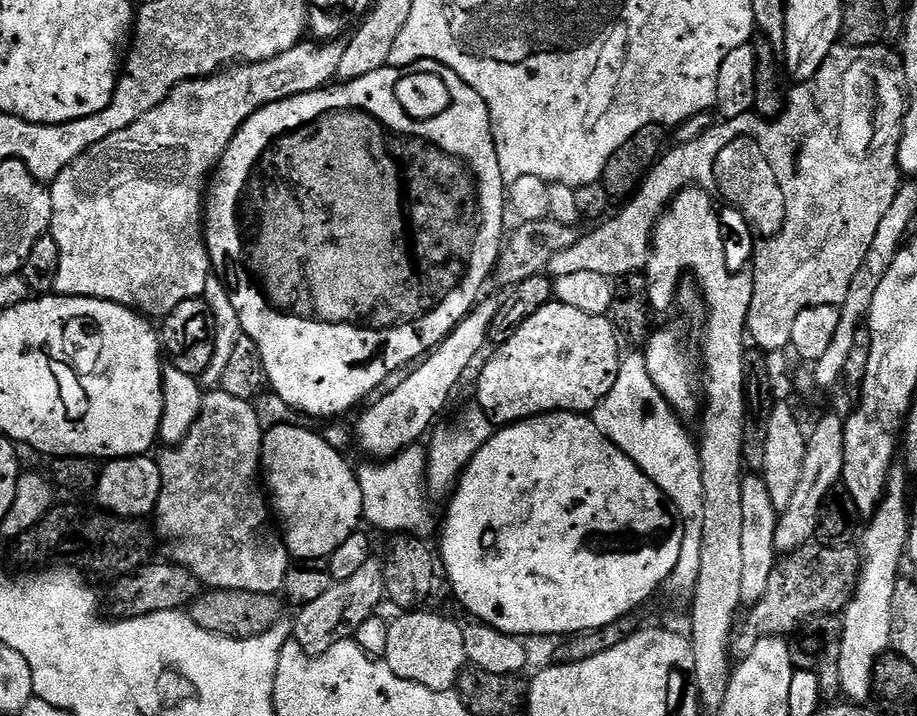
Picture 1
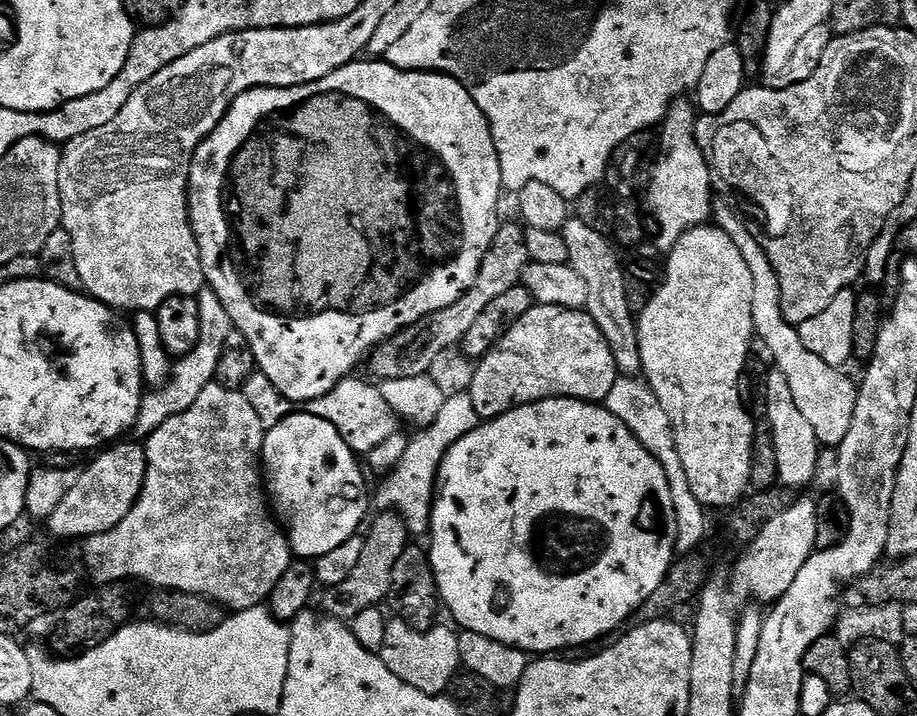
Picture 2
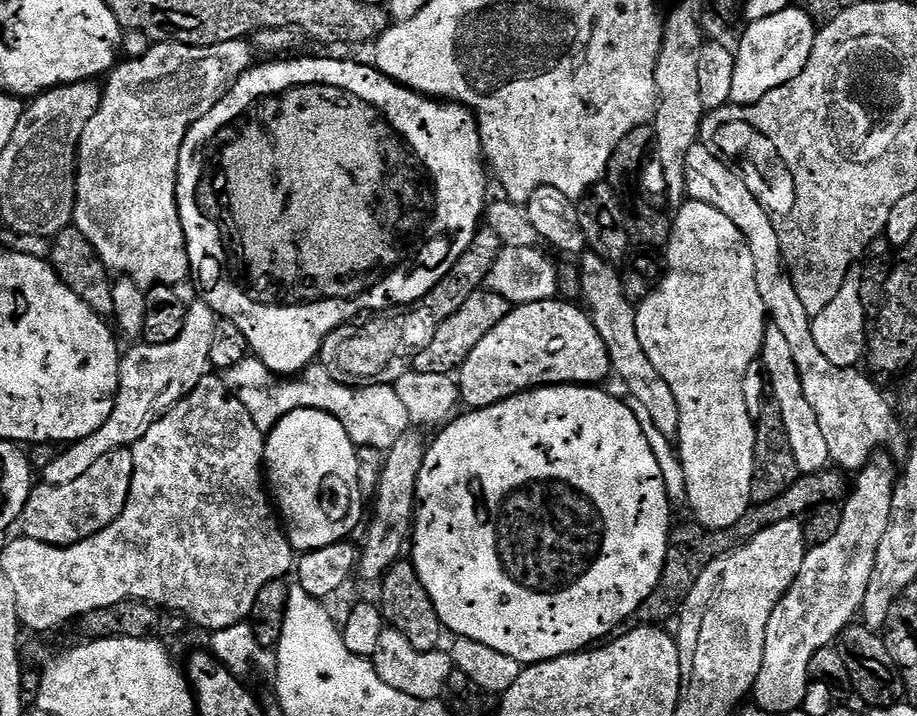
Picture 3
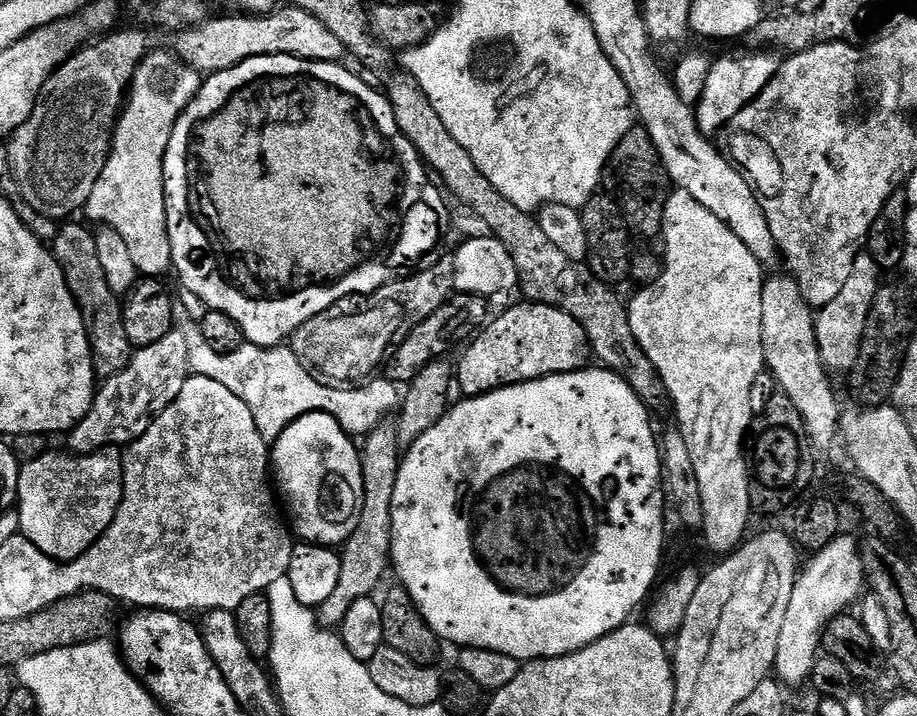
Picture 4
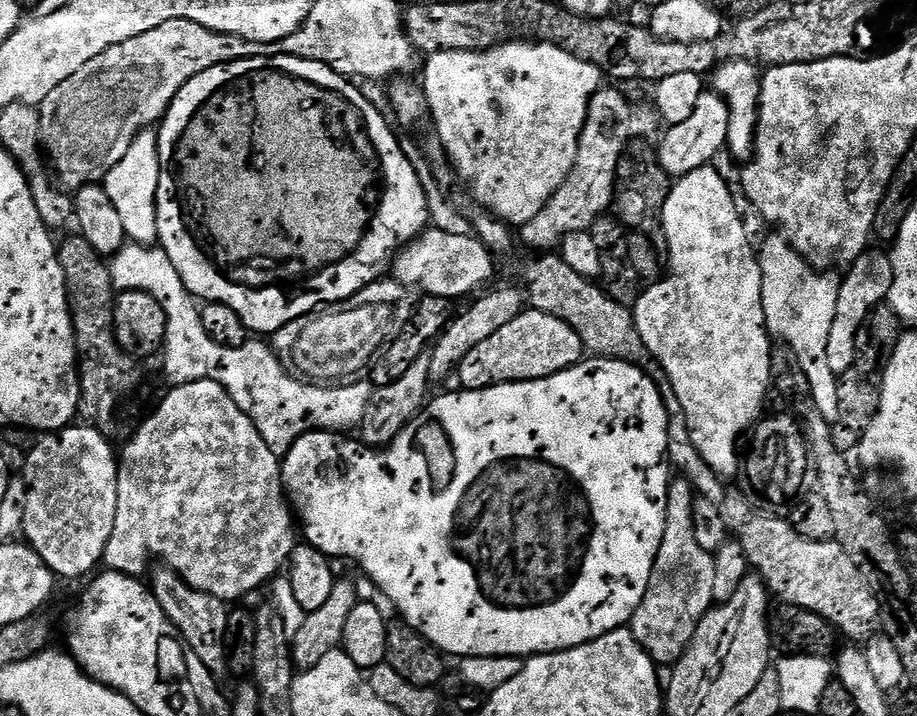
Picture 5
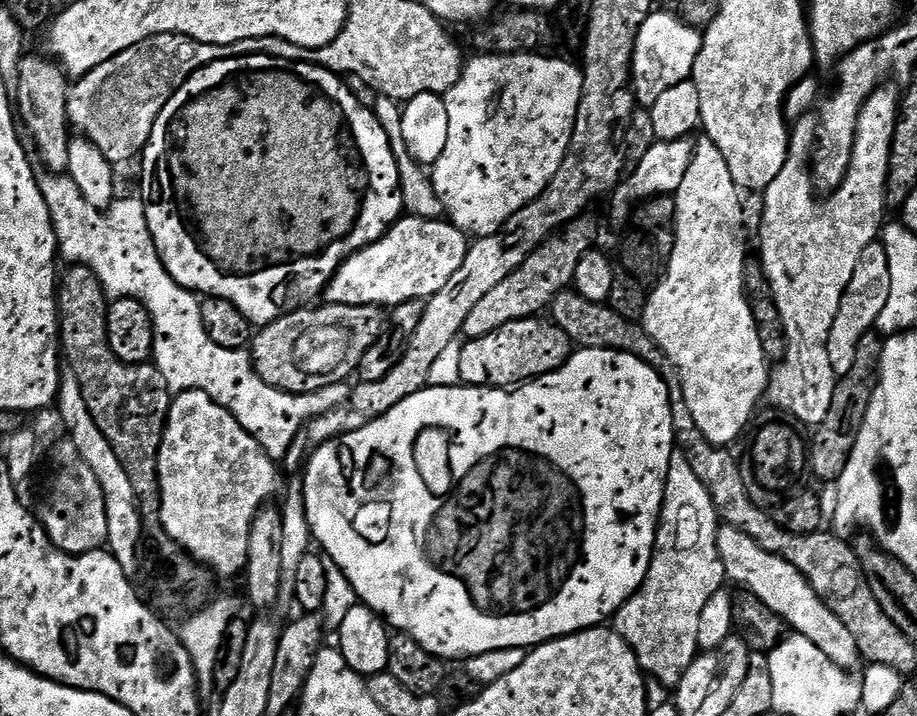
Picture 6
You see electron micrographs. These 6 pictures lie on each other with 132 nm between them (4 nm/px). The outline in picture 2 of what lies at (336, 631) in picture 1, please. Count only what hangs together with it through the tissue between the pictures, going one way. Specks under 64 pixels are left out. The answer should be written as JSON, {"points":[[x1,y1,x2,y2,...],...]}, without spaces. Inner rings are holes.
{"points":[[393,512,377,513,368,532,366,530,361,557,354,566,354,571,346,582,338,582,338,586,327,589,323,594,324,608,329,617,341,622,351,622,362,610,370,610,383,605,389,599,392,590,392,575,395,563,398,562,410,542,408,528]]}

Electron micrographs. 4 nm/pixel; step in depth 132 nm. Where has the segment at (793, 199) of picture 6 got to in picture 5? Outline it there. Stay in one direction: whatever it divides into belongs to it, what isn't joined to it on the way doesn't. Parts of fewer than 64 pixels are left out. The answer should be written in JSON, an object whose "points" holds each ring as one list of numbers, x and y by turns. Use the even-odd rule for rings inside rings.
{"points":[[773,234,764,245,759,245,758,259,762,273,764,325,777,341,787,344,794,354,798,354,798,362,802,362,802,370,806,370,806,378,810,382,812,400,818,406,822,418,834,421,838,418,838,373,830,370,826,362,826,342,830,342,830,326,834,326,834,310,838,310,840,280,832,277,832,274,811,268,779,234]]}

